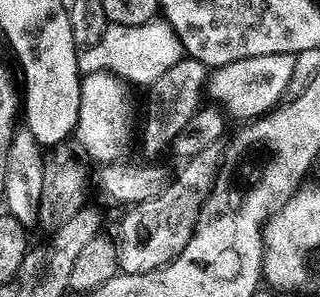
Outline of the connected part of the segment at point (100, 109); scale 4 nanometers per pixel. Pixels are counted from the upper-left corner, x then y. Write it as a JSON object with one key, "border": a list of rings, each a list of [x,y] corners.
{"border":[[[99,68],[82,78],[76,138],[82,141],[87,156],[95,158],[99,164],[119,161],[134,138],[134,102],[129,89],[131,87],[122,78],[106,68]]]}

